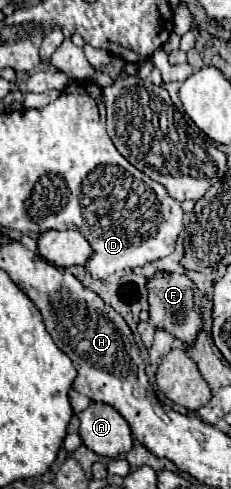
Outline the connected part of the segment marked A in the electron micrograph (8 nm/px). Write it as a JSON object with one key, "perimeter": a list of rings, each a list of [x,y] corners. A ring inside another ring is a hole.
{"perimeter":[[[93,402],[79,414],[81,440],[99,456],[115,458],[133,448],[133,436],[127,420],[109,404]]]}

